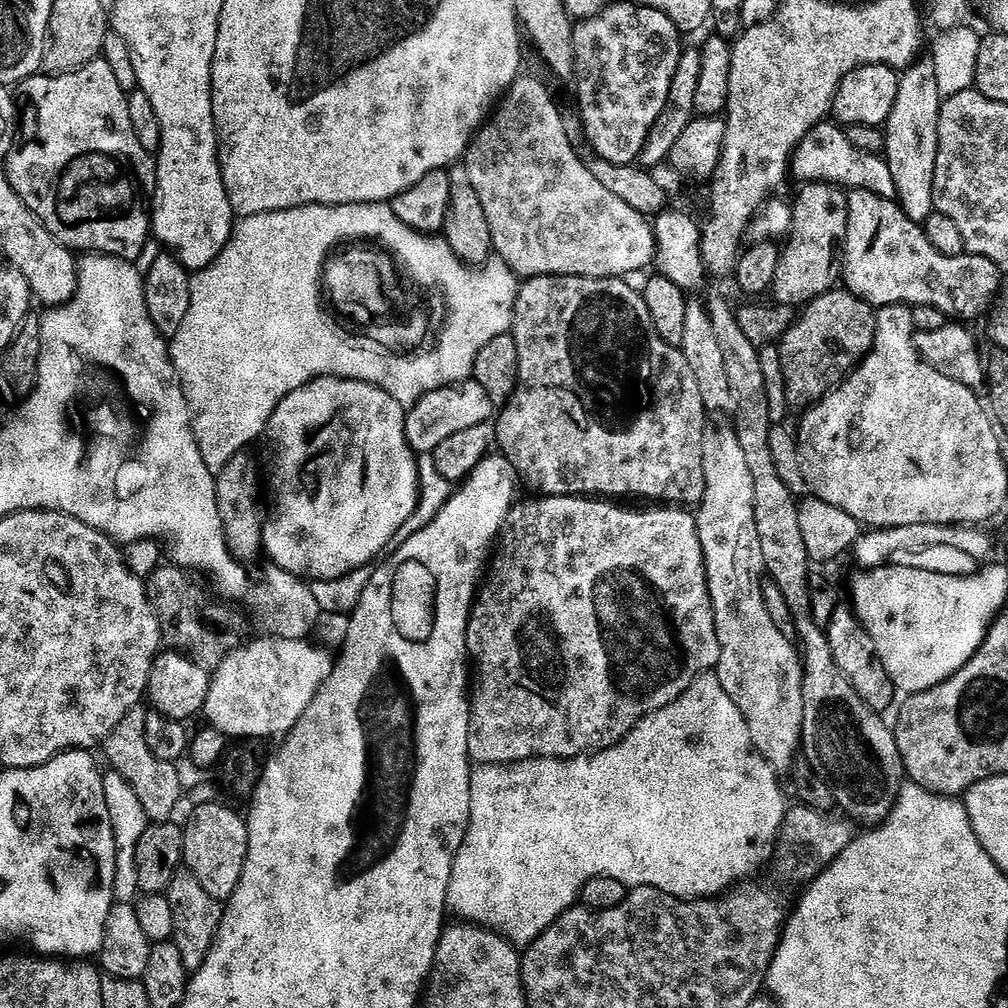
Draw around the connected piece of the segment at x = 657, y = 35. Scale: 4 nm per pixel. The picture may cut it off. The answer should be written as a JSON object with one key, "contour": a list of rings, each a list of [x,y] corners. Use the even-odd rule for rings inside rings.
{"contour":[[[614,2],[597,16],[589,17],[574,27],[574,54],[576,55],[576,96],[580,99],[580,120],[591,151],[606,158],[606,162],[635,165],[651,128],[671,101],[671,86],[678,70],[682,53],[682,33],[662,10],[642,6],[638,2]]]}

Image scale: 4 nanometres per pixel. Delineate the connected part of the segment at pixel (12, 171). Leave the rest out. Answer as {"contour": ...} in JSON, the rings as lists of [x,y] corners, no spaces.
{"contour":[[[97,58],[89,62],[86,67],[79,68],[76,72],[68,72],[65,76],[37,74],[28,80],[21,80],[18,91],[20,91],[20,96],[18,92],[20,105],[18,127],[14,132],[16,141],[2,164],[3,171],[8,173],[10,186],[14,186],[14,194],[18,194],[18,198],[22,198],[26,206],[30,206],[30,210],[44,223],[46,230],[50,230],[52,237],[62,242],[67,248],[80,254],[103,254],[117,256],[118,259],[129,262],[139,261],[138,258],[143,254],[144,247],[148,244],[148,236],[150,240],[152,232],[152,202],[156,194],[156,161],[153,153],[142,150],[142,142],[138,142],[137,136],[134,135],[134,126],[130,122],[128,97],[122,90],[122,86],[118,86],[118,81],[115,80],[110,66],[106,66],[103,58]]]}

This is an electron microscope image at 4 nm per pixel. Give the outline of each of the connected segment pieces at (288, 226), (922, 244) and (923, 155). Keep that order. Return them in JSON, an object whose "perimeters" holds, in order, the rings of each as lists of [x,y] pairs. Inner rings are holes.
{"perimeters":[[[[386,202],[342,204],[342,210],[338,210],[338,204],[311,204],[281,212],[245,216],[235,221],[232,236],[216,261],[192,276],[190,311],[186,314],[186,322],[182,322],[178,334],[171,341],[170,355],[180,375],[188,408],[192,411],[192,433],[196,436],[202,462],[206,462],[213,474],[219,474],[230,458],[245,451],[249,447],[247,444],[254,443],[259,436],[261,439],[265,435],[270,418],[282,398],[306,386],[317,376],[337,376],[343,380],[373,384],[386,390],[390,398],[407,410],[434,390],[463,384],[472,376],[472,367],[482,346],[490,346],[494,338],[511,333],[520,284],[516,273],[503,260],[493,258],[483,265],[486,274],[480,273],[480,304],[476,310],[472,308],[470,320],[460,318],[460,314],[452,316],[450,344],[444,344],[444,330],[452,310],[448,308],[446,314],[442,314],[440,286],[424,286],[424,294],[418,296],[420,302],[412,298],[408,300],[408,288],[402,288],[406,272],[398,262],[394,262],[394,258],[390,258],[390,254],[396,256],[390,252],[390,246],[368,236],[338,240],[342,234],[340,230],[346,230],[348,224],[356,226],[356,222],[352,222],[352,210],[374,210],[374,214],[388,214],[390,211],[386,210]],[[308,228],[312,228],[312,238],[308,238],[308,244],[312,240],[312,248],[322,250],[332,244],[320,264],[318,290],[314,276],[310,276],[308,282],[304,274],[306,270],[300,268],[298,260],[298,236],[308,236]],[[366,324],[370,332],[360,330],[360,326]]],[[[848,192],[848,233],[844,239],[842,284],[873,308],[921,304],[924,308],[945,312],[948,318],[972,320],[993,307],[1002,288],[1000,272],[999,267],[985,267],[974,256],[946,258],[938,254],[938,250],[930,246],[923,227],[906,215],[896,200],[884,200],[873,192]],[[963,288],[968,296],[960,296]]],[[[917,57],[901,73],[898,96],[890,118],[884,125],[884,157],[890,166],[895,190],[900,188],[931,188],[937,168],[938,122],[944,97],[938,90],[934,60]]]]}

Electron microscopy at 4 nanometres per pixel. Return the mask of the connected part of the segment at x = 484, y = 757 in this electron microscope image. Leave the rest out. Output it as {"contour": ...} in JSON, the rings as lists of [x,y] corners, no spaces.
{"contour":[[[541,495],[541,496],[540,496],[540,497],[539,497],[539,498],[532,498],[532,499],[536,499],[536,500],[528,500],[528,501],[526,501],[526,502],[525,502],[525,504],[523,504],[523,502],[520,502],[520,503],[517,503],[517,504],[516,504],[516,505],[515,505],[515,506],[514,506],[514,507],[513,507],[513,508],[512,508],[512,509],[511,509],[511,510],[510,510],[510,514],[509,514],[509,515],[508,515],[508,521],[506,521],[506,523],[505,523],[505,524],[504,524],[504,530],[503,530],[503,533],[502,533],[502,535],[501,535],[501,536],[500,536],[500,537],[499,537],[499,540],[498,540],[498,547],[497,547],[497,548],[496,548],[496,549],[495,549],[495,552],[494,552],[494,559],[493,559],[493,560],[492,560],[492,561],[491,561],[491,564],[490,564],[490,575],[489,575],[489,576],[488,576],[488,577],[487,577],[487,579],[485,579],[485,580],[484,580],[484,581],[483,581],[483,584],[482,584],[482,587],[481,587],[481,588],[480,588],[480,589],[479,589],[479,592],[478,592],[478,595],[477,595],[477,597],[476,597],[476,599],[475,599],[475,601],[474,601],[474,603],[473,603],[473,606],[472,606],[472,614],[471,614],[471,616],[469,616],[469,618],[468,618],[468,654],[469,654],[469,657],[470,657],[470,660],[471,660],[471,663],[472,663],[472,664],[473,664],[473,665],[474,665],[474,668],[475,668],[475,671],[476,671],[476,668],[477,668],[477,670],[478,670],[478,671],[480,671],[480,673],[478,673],[478,674],[477,674],[477,676],[476,676],[476,673],[475,673],[475,676],[474,676],[474,683],[473,683],[473,684],[472,684],[472,685],[471,685],[471,688],[470,688],[470,703],[471,703],[471,706],[472,706],[472,713],[471,713],[471,714],[470,714],[470,730],[469,730],[469,731],[468,731],[468,758],[469,758],[469,761],[472,761],[472,762],[475,762],[475,763],[476,763],[476,764],[477,764],[477,765],[480,765],[480,766],[485,766],[485,765],[492,765],[492,764],[502,764],[502,765],[505,765],[505,764],[521,764],[521,763],[523,763],[523,761],[524,761],[524,760],[538,760],[538,759],[541,759],[541,758],[543,758],[543,759],[546,759],[546,760],[573,760],[573,759],[574,759],[574,758],[575,758],[575,757],[576,757],[576,756],[587,756],[587,755],[589,755],[589,754],[595,754],[595,753],[597,753],[597,752],[603,752],[603,751],[604,751],[604,749],[605,749],[605,748],[613,748],[613,747],[614,747],[614,746],[615,746],[615,744],[616,744],[616,743],[617,743],[617,742],[619,742],[619,740],[624,740],[624,739],[626,739],[626,738],[627,738],[627,736],[629,736],[629,735],[630,735],[630,733],[631,733],[631,732],[632,732],[632,731],[633,731],[633,730],[635,730],[635,728],[636,728],[636,727],[637,727],[637,726],[638,726],[638,722],[642,722],[642,721],[643,721],[643,720],[644,720],[644,719],[645,719],[645,718],[647,718],[647,716],[649,716],[649,715],[650,715],[650,714],[654,714],[654,713],[655,713],[655,712],[657,712],[657,711],[658,711],[658,710],[662,710],[662,709],[663,709],[663,708],[665,708],[665,707],[666,707],[666,706],[670,706],[670,702],[674,702],[674,701],[675,701],[675,700],[677,700],[677,698],[679,698],[679,696],[680,696],[680,695],[682,695],[682,694],[683,694],[683,692],[684,692],[684,691],[686,691],[686,690],[687,690],[687,688],[689,688],[689,687],[690,687],[690,686],[691,686],[691,684],[693,684],[693,683],[694,683],[694,681],[695,681],[695,680],[697,680],[697,679],[698,679],[698,678],[699,678],[699,676],[703,676],[703,675],[705,675],[705,674],[708,674],[708,673],[711,673],[711,672],[712,672],[712,671],[713,671],[713,669],[715,669],[715,666],[716,666],[716,664],[717,664],[717,663],[718,663],[718,662],[719,662],[719,660],[720,660],[720,643],[719,643],[719,642],[718,642],[718,634],[717,634],[717,633],[716,633],[716,623],[715,623],[715,622],[714,622],[714,610],[713,610],[713,609],[712,609],[712,599],[711,599],[711,598],[710,598],[710,590],[709,590],[709,589],[708,589],[708,579],[707,579],[707,578],[706,578],[706,566],[705,566],[705,565],[704,565],[704,551],[703,551],[703,550],[702,550],[702,542],[701,542],[701,541],[700,541],[700,539],[699,539],[699,538],[698,538],[698,526],[697,526],[697,525],[696,525],[696,518],[695,518],[695,515],[693,515],[693,513],[692,513],[692,512],[691,512],[691,511],[688,511],[688,510],[685,510],[685,509],[684,509],[684,508],[683,508],[683,507],[680,507],[680,506],[652,506],[652,507],[649,507],[649,508],[652,508],[652,509],[650,509],[650,510],[649,510],[649,512],[631,512],[631,510],[630,510],[630,509],[628,509],[628,508],[619,508],[619,506],[618,506],[618,505],[616,505],[616,504],[619,504],[619,503],[616,503],[616,502],[609,502],[609,501],[608,501],[608,500],[607,500],[607,499],[604,499],[604,498],[585,498],[585,497],[582,497],[582,496],[545,496],[545,495]]]}

